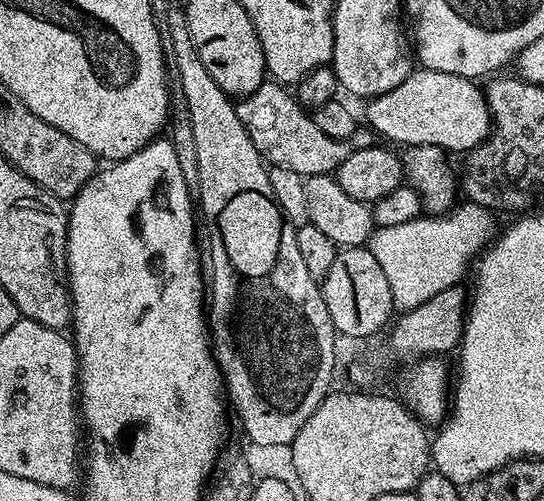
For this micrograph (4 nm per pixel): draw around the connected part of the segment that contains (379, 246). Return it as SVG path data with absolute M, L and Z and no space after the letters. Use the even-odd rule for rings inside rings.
M455 205L453 210L439 216L419 216L408 220L408 224L380 226L370 235L368 248L388 279L392 300L399 311L416 308L424 300L432 300L436 292L459 285L466 269L469 266L471 269L475 259L493 243L499 229L494 219L497 217L484 206L473 209L466 206Z

